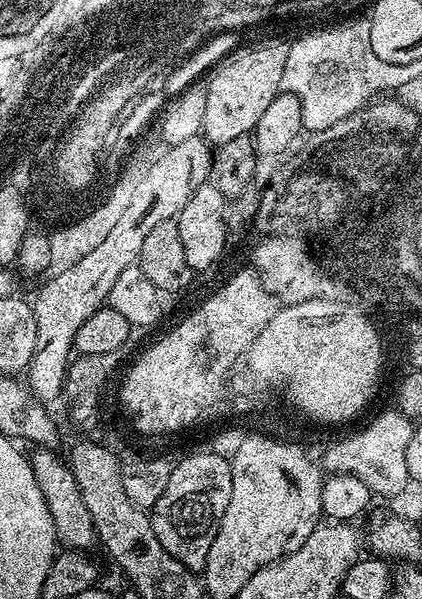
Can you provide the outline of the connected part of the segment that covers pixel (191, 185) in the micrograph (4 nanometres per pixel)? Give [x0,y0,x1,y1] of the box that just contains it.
[25,137,213,405]

